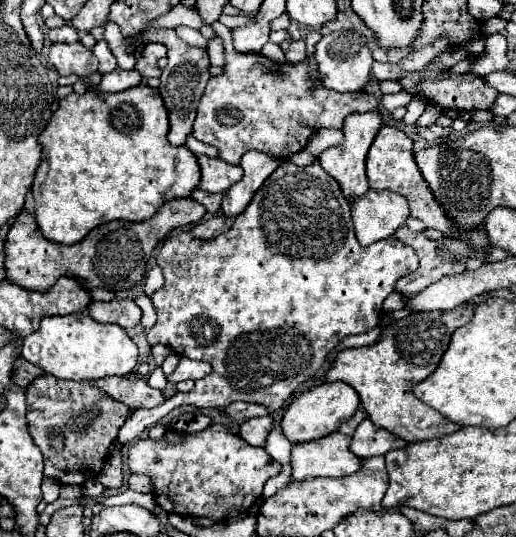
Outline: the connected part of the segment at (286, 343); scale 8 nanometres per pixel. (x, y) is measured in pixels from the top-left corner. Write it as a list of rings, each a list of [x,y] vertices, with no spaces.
[[[284,160],[284,162],[276,168],[276,172],[274,172],[272,176],[266,178],[266,182],[262,184],[262,188],[256,192],[256,196],[254,196],[252,202],[248,204],[248,208],[234,220],[232,228],[230,228],[226,234],[220,234],[218,238],[214,238],[214,240],[204,240],[204,242],[202,242],[202,240],[196,240],[190,232],[184,232],[184,234],[178,234],[178,236],[170,236],[170,238],[166,238],[166,240],[162,242],[162,248],[160,248],[156,260],[158,260],[158,266],[160,266],[162,272],[164,272],[166,282],[164,282],[164,286],[162,286],[156,294],[150,296],[150,298],[152,298],[152,304],[154,304],[154,308],[156,308],[156,312],[158,312],[158,320],[156,320],[156,324],[146,332],[146,340],[148,340],[150,346],[154,346],[154,344],[168,344],[168,346],[170,346],[176,354],[180,354],[180,356],[186,356],[186,358],[192,358],[192,360],[210,362],[210,364],[212,364],[212,374],[210,374],[208,378],[204,378],[204,380],[198,380],[192,392],[177,392],[160,406],[151,409],[136,410],[120,428],[117,438],[122,445],[136,441],[137,437],[142,434],[144,429],[151,428],[173,408],[181,405],[192,405],[196,406],[196,408],[224,408],[226,404],[232,404],[232,402],[238,402],[238,400],[242,400],[242,402],[258,402],[258,404],[264,404],[264,406],[268,408],[270,416],[274,416],[274,420],[276,420],[276,430],[272,432],[272,436],[268,436],[268,440],[266,440],[266,444],[264,444],[264,450],[266,450],[274,460],[278,460],[278,462],[282,464],[282,472],[280,472],[278,476],[270,478],[270,480],[266,482],[266,486],[264,486],[264,496],[274,496],[274,492],[282,490],[286,484],[292,482],[292,468],[290,468],[290,448],[292,448],[292,444],[282,436],[280,426],[278,426],[278,424],[280,424],[280,418],[282,418],[282,404],[284,404],[284,400],[286,400],[304,380],[308,380],[310,376],[314,376],[314,374],[320,370],[320,366],[324,364],[328,352],[330,352],[340,340],[344,340],[344,338],[350,336],[350,334],[368,332],[368,330],[372,330],[372,328],[378,324],[380,314],[382,314],[382,302],[384,302],[384,298],[394,290],[396,280],[398,280],[400,276],[410,274],[410,272],[414,272],[414,270],[418,268],[418,256],[416,256],[416,252],[414,252],[410,246],[402,244],[396,236],[390,236],[390,238],[386,238],[386,240],[378,240],[378,242],[374,242],[372,246],[360,246],[358,240],[356,240],[356,236],[354,236],[354,226],[352,226],[352,216],[350,216],[350,204],[348,204],[348,200],[344,198],[344,194],[342,194],[338,182],[336,182],[330,174],[326,174],[326,172],[322,170],[320,164],[312,164],[312,166],[300,168],[300,166],[290,164],[288,160]]]

